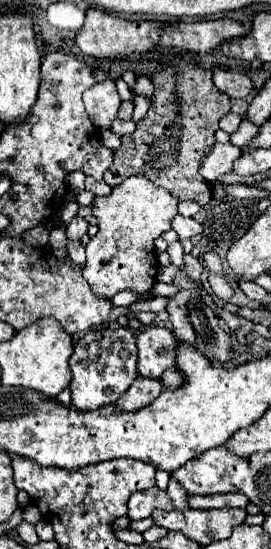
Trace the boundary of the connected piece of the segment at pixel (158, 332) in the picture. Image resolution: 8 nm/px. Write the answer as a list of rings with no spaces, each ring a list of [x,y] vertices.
[[[148,327],[136,337],[138,345],[138,373],[148,379],[162,381],[168,369],[176,369],[178,339],[170,329]]]

